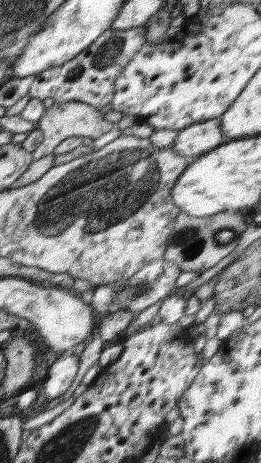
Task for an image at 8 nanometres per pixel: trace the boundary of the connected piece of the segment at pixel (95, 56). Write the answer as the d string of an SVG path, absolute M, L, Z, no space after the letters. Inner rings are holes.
M137 26L128 30L108 29L104 31L90 46L79 52L64 65L46 70L35 76L28 94L31 98L44 101L52 98L54 103L84 102L86 105L101 108L110 104L114 98L114 82L120 76L122 67L139 51L146 42L145 27Z

